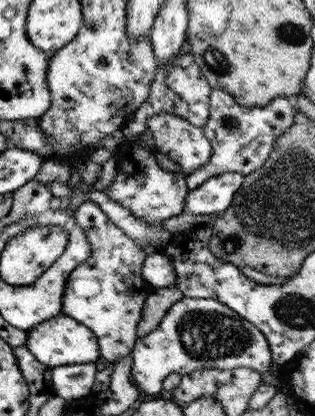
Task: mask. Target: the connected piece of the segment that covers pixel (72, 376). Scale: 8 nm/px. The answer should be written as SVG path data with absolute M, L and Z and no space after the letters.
M94 363L52 367L57 396L65 400L83 399L91 394L97 372Z

